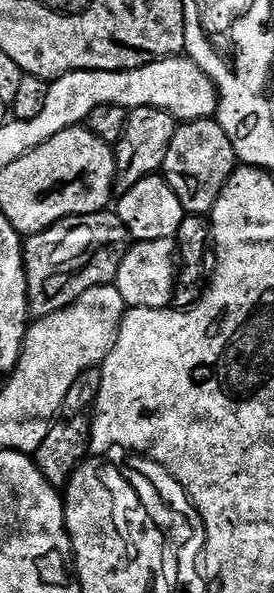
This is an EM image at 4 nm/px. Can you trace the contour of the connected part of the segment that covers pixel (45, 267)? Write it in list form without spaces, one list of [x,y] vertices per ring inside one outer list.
[[[111,210],[65,218],[44,232],[28,235],[23,244],[28,309],[36,317],[48,316],[81,298],[85,290],[112,283],[128,247],[127,227]]]

